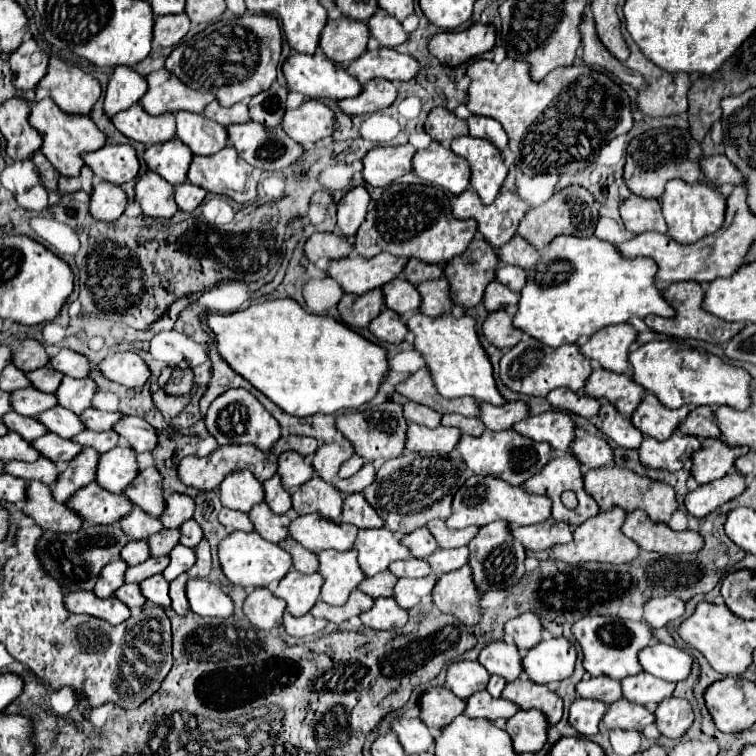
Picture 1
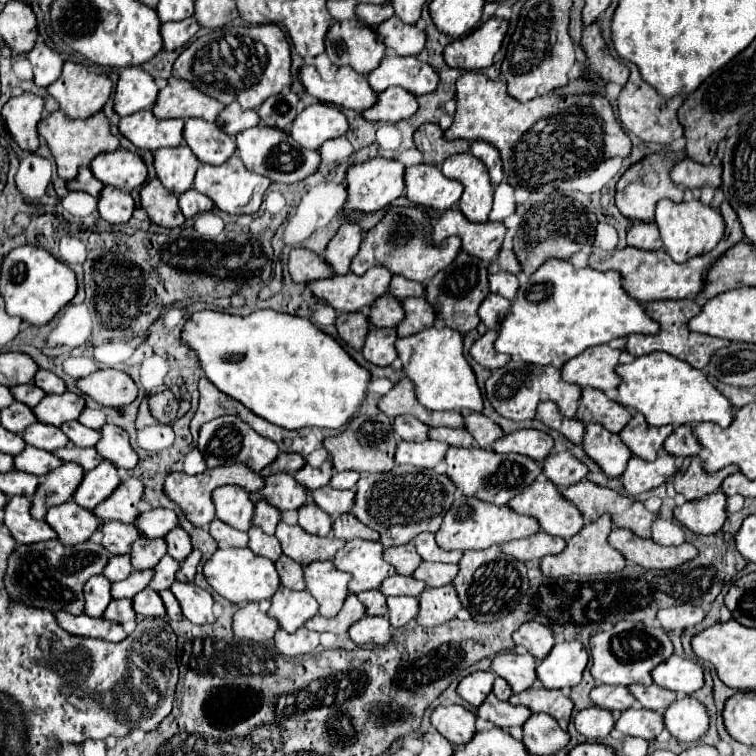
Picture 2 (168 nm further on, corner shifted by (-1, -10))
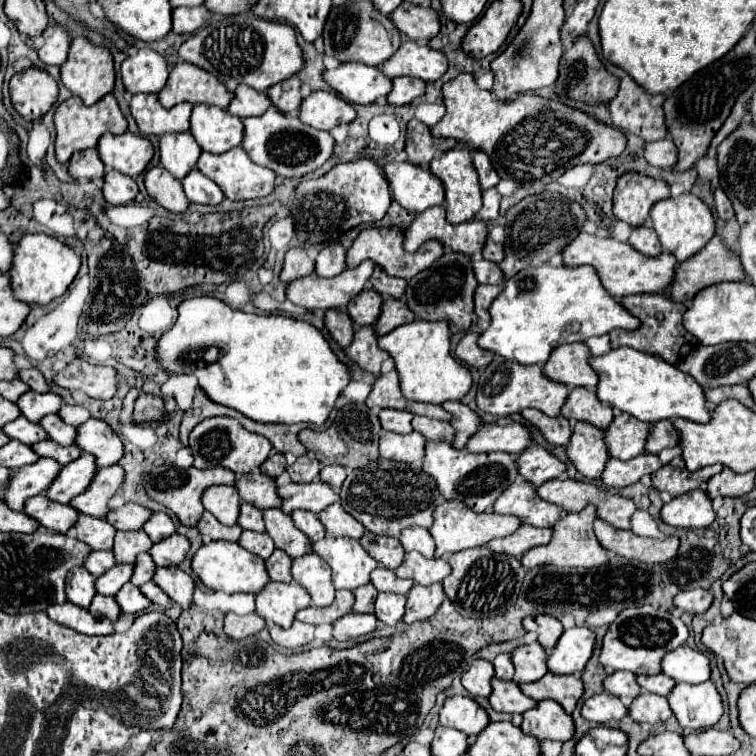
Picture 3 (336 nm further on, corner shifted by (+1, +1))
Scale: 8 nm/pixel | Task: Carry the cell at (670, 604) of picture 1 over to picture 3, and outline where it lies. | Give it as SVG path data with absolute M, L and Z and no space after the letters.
M695 588L695 590L687 590L687 592L679 592L673 598L675 606L685 610L685 612L695 612L695 614L703 614L709 610L711 602L713 602L713 592L711 590L703 590L703 588Z

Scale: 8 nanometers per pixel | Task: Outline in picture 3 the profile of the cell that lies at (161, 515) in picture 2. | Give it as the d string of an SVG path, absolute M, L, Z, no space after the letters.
M133 502L111 510L105 520L115 528L115 530L139 530L143 526L143 520L147 520L147 516L151 516L151 512L147 508L141 508Z

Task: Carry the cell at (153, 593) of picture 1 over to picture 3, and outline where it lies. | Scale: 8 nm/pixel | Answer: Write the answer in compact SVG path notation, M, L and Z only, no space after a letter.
M129 582L115 594L115 602L119 604L123 614L141 614L151 606L151 602L141 594L141 590L131 586Z

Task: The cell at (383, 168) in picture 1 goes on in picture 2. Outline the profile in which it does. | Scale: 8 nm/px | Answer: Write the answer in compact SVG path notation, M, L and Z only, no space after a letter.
M375 157L349 167L345 209L377 211L405 191L405 165L397 159Z

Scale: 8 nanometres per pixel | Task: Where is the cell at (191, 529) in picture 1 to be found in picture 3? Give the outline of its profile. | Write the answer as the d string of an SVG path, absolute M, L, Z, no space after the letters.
M153 512L151 518L143 524L143 532L147 532L147 536L153 542L159 542L159 540L175 534L175 526L173 526L173 520L165 512Z

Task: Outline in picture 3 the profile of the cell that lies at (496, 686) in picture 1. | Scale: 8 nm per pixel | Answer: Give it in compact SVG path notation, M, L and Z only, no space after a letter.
M511 652L499 654L493 660L493 666L495 666L495 676L501 678L501 680L511 680L513 674L515 674L515 668L513 668L513 662L511 662Z

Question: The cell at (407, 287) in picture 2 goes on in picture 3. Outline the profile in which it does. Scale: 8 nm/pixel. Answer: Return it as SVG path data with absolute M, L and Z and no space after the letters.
M375 266L371 278L369 278L369 284L373 290L377 290L381 296L393 296L397 300L403 300L403 292L405 292L405 286L407 282L403 278L393 278L393 276L387 276L379 266Z

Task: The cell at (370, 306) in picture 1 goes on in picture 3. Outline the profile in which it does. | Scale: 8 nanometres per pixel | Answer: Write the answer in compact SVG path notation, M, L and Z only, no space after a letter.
M327 310L325 312L325 328L329 330L331 338L341 346L347 348L347 344L353 340L353 324L351 318L341 310Z

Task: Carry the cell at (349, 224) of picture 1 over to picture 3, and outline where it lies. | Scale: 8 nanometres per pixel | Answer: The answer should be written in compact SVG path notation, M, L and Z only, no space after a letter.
M329 244L317 254L315 274L323 278L333 278L345 270L345 250L341 244Z

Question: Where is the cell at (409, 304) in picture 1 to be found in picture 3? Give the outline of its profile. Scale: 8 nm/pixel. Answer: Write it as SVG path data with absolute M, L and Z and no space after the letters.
M363 290L353 300L349 300L347 314L351 316L353 324L369 326L369 324L375 324L375 320L379 318L381 304L383 304L383 298L377 292Z

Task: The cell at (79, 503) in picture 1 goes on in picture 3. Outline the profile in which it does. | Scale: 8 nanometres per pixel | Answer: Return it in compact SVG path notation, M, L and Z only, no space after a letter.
M43 494L27 498L23 512L37 520L47 530L61 534L65 534L75 524L75 516L79 516L79 512L75 512L75 508L71 508L69 504L51 502Z

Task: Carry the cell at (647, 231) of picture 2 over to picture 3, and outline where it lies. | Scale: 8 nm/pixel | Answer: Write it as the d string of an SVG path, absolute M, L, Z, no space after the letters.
M647 226L633 228L633 232L631 232L631 236L629 236L629 244L631 244L637 252L643 252L645 256L659 256L659 254L663 252L657 234L655 234L651 228L647 228Z

